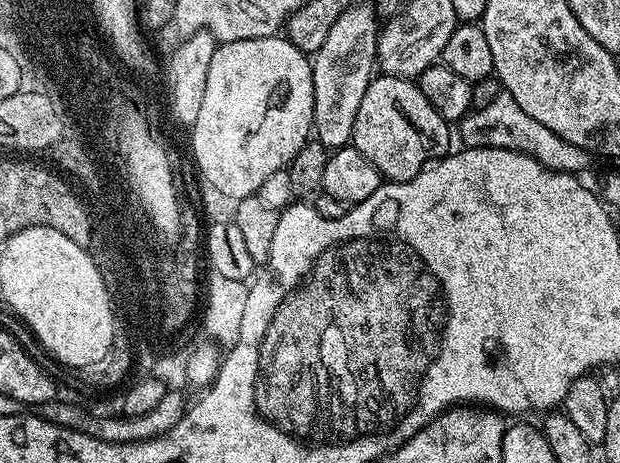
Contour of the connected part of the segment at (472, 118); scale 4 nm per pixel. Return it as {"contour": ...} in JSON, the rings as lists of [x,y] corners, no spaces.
{"contour":[[[506,93],[498,95],[490,105],[469,111],[463,119],[459,120],[458,127],[460,127],[461,144],[464,147],[493,147],[526,153],[551,171],[580,173],[590,159],[589,152],[570,145],[562,137],[558,137],[558,133],[550,133],[546,125],[534,121],[534,117],[525,113],[519,107],[518,101],[514,101],[514,97]]]}

